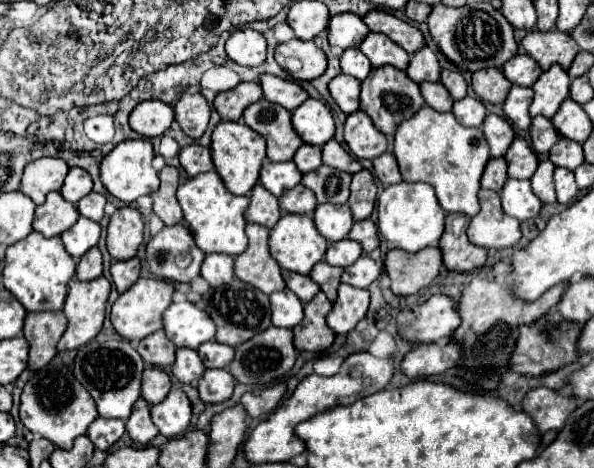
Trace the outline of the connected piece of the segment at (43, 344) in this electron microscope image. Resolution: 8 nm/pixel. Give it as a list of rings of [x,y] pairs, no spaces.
[[[32,311],[26,315],[24,337],[30,343],[30,371],[38,371],[54,359],[56,345],[66,325],[68,319],[62,311]]]

